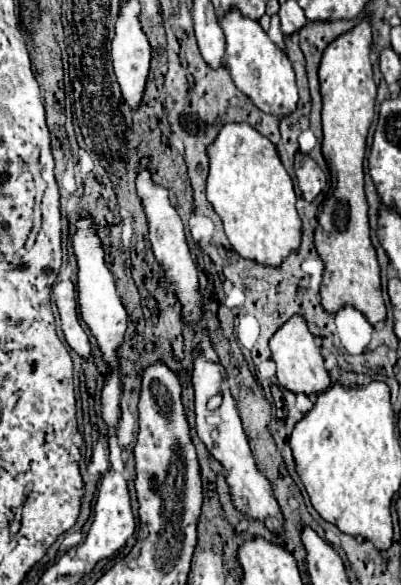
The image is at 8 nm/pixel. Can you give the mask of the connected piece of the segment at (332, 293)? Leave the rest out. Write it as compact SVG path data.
M361 21L351 33L345 33L343 37L337 37L323 53L323 61L319 67L318 75L321 81L321 96L323 107L322 117L322 153L327 162L331 161L337 169L337 181L334 171L330 172L330 189L337 189L331 197L325 199L321 213L319 213L319 225L315 229L315 247L319 257L325 263L323 283L321 283L321 305L327 313L335 315L339 309L351 305L357 311L361 311L371 325L377 325L385 321L385 303L381 295L381 269L377 263L375 247L371 243L369 233L369 221L367 221L367 201L363 191L363 157L365 157L365 137L369 131L369 125L373 121L373 103L375 103L375 81L373 81L373 69L371 69L371 27L369 21Z

